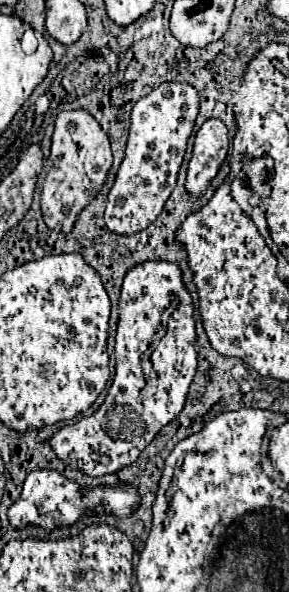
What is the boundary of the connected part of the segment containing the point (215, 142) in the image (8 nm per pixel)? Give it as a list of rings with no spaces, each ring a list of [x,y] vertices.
[[[209,118],[195,136],[193,156],[189,162],[189,172],[185,182],[187,192],[201,196],[207,190],[209,182],[213,180],[221,162],[227,156],[227,148],[229,148],[229,138],[223,120]]]

